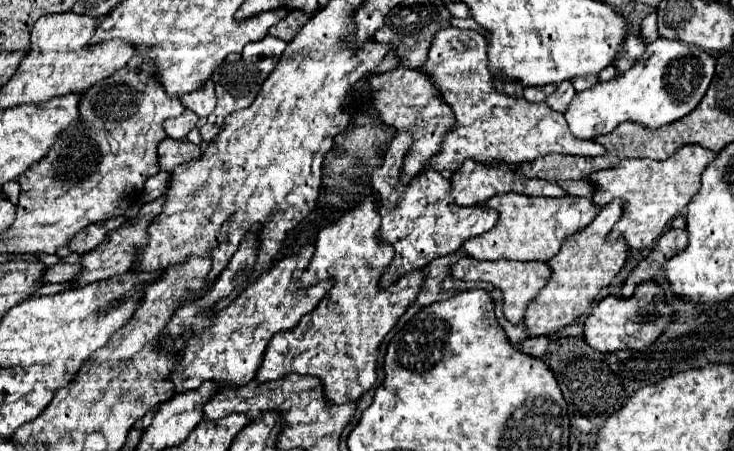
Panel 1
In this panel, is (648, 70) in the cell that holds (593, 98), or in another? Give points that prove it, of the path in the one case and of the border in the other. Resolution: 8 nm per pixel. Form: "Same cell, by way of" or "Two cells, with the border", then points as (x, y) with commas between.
Same cell, by way of (606, 103)

